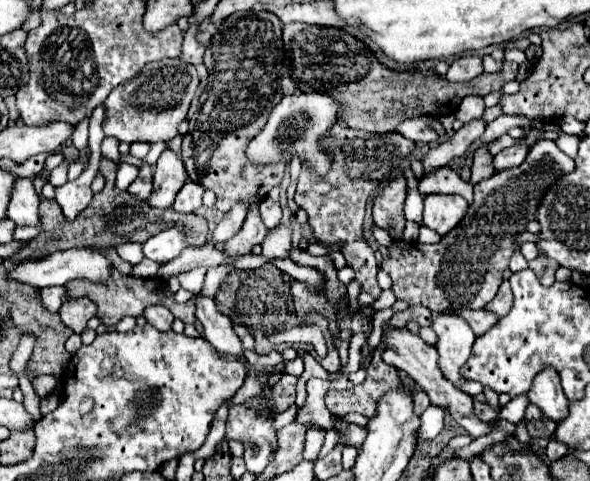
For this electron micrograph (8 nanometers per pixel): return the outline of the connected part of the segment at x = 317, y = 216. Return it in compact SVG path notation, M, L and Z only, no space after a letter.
M338 124L330 130L330 138L324 138L320 142L322 150L332 154L332 164L326 176L318 178L312 172L304 172L306 166L302 166L298 188L296 188L296 204L308 212L308 224L316 236L326 246L342 244L342 254L346 256L346 262L350 268L354 268L356 278L364 292L372 294L374 298L380 296L382 288L376 282L378 264L374 258L374 252L362 238L362 220L366 210L368 196L376 190L378 182L388 176L388 172L398 166L402 160L408 158L408 154L414 150L414 142L406 140L400 134L376 134L366 130L352 130L352 128L340 128Z

